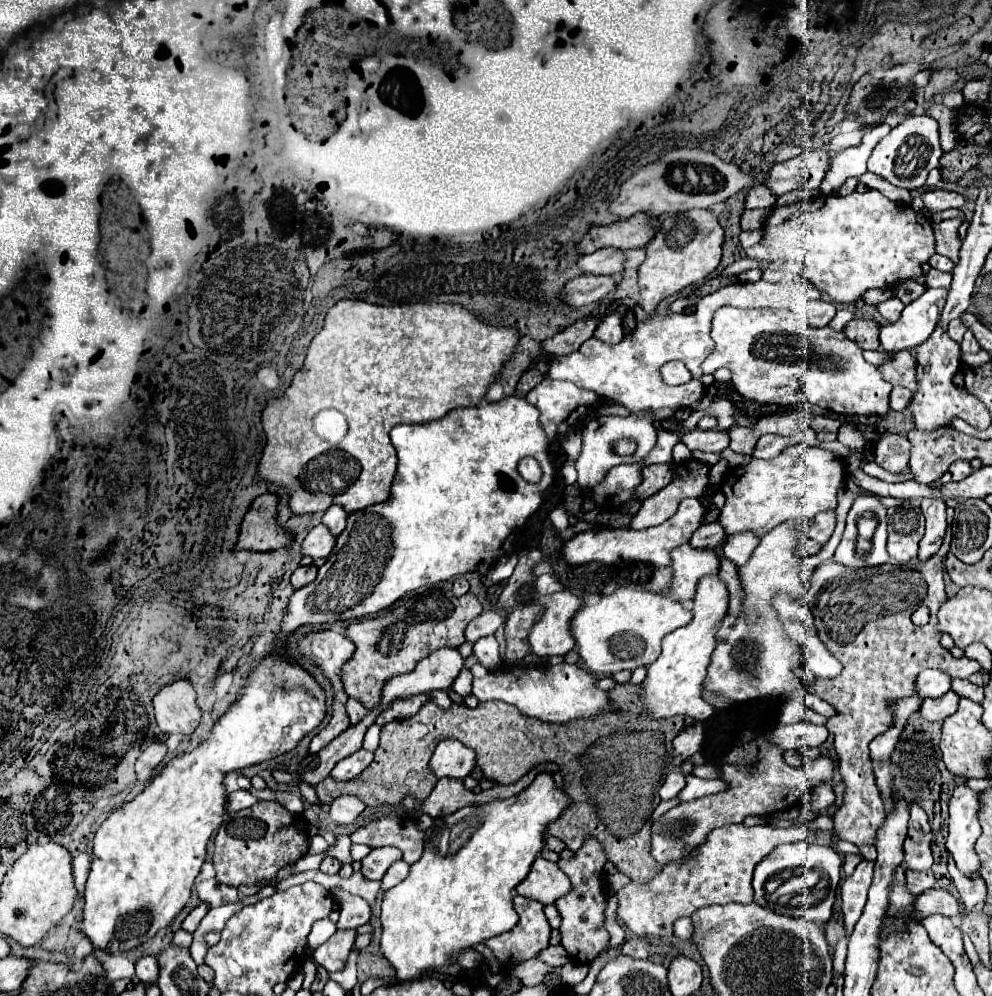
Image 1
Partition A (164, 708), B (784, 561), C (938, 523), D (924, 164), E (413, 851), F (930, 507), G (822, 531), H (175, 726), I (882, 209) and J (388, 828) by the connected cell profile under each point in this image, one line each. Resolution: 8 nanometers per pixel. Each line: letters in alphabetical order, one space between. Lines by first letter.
A H
B
C F
D
E J
G
I

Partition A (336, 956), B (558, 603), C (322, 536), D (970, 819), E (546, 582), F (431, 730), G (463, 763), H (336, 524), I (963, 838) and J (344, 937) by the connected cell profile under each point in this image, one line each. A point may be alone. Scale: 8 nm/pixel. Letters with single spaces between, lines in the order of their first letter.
A J
B
C
D I
E
F
G
H

